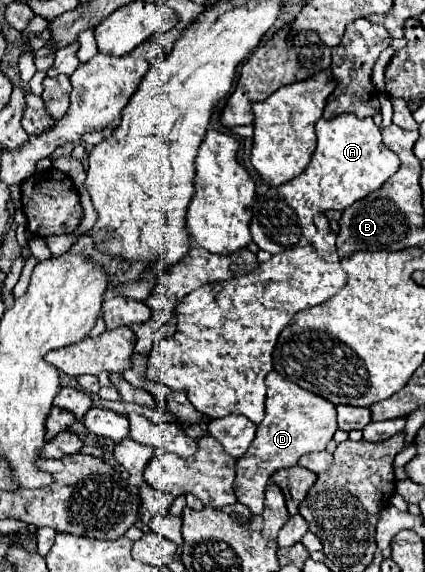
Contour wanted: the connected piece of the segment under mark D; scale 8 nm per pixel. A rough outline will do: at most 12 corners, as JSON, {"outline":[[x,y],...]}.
{"outline":[[271,371],[265,419],[237,459],[237,501],[257,515],[277,469],[323,451],[333,403]]}

